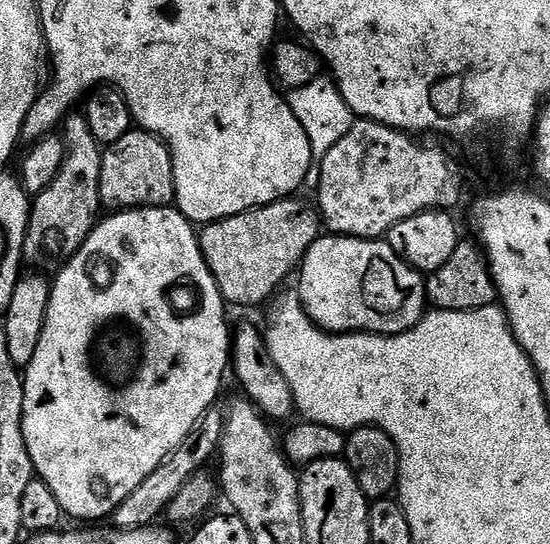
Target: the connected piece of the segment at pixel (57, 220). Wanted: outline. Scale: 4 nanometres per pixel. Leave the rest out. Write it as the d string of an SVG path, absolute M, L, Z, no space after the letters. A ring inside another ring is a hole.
M67 115L64 121L66 132L64 131L62 168L54 181L40 195L33 197L30 221L24 238L23 261L29 267L30 264L34 267L31 269L41 270L46 274L69 264L70 259L80 250L80 246L84 246L90 231L98 225L100 213L103 211L100 198L103 149L95 140L85 115L74 115Z

